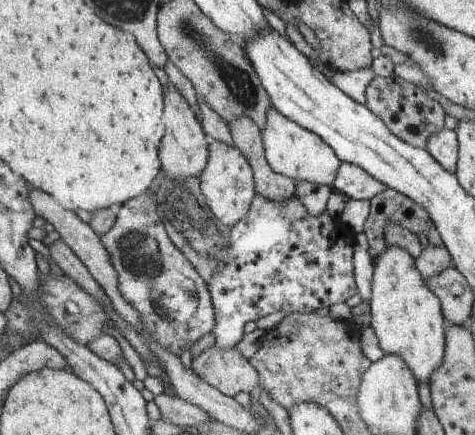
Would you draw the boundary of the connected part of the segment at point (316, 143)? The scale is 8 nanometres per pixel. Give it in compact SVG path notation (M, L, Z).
M275 108L268 110L266 125L261 132L266 161L275 172L284 174L293 180L307 181L331 188L337 169L342 162L320 136L301 128Z

